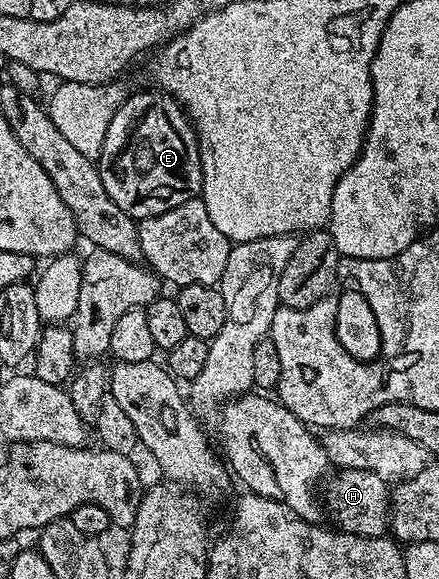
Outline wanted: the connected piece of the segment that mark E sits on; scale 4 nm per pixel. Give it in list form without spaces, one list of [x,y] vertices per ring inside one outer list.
[[[159,89],[130,94],[117,110],[131,123],[129,133],[109,163],[96,163],[97,172],[107,189],[107,197],[132,219],[143,220],[167,213],[183,201],[201,194],[201,158],[192,122],[182,106],[166,93],[159,97]]]

